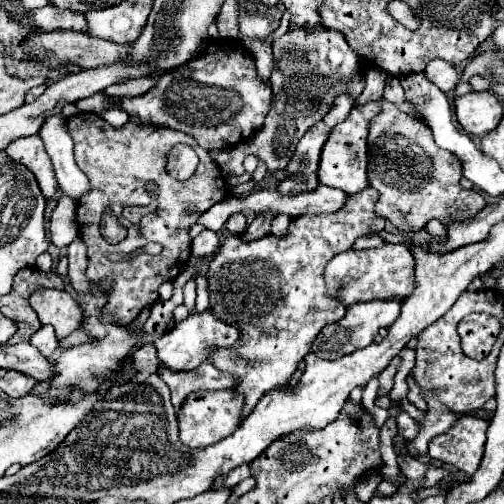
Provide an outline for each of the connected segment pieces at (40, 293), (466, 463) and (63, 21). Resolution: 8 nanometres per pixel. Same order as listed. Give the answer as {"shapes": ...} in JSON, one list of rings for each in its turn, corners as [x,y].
{"shapes":[[[[38,289],[30,295],[30,305],[40,323],[48,323],[56,329],[60,341],[82,325],[82,309],[66,291]]],[[[464,415],[464,419],[458,421],[448,433],[442,433],[428,443],[428,455],[432,459],[440,459],[448,465],[454,465],[458,471],[472,475],[482,461],[486,429],[488,421]]],[[[46,5],[42,9],[26,11],[24,15],[36,29],[42,29],[42,31],[54,31],[54,29],[86,31],[86,23],[84,23],[82,13],[66,11],[66,9],[60,9],[60,7],[54,7],[54,5]]]]}

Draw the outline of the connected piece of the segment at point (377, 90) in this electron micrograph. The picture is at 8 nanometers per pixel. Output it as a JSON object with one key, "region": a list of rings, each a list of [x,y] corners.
{"region":[[[377,67],[370,68],[365,74],[365,82],[368,82],[363,91],[356,99],[358,105],[364,105],[367,101],[377,101],[383,96],[387,73]]]}

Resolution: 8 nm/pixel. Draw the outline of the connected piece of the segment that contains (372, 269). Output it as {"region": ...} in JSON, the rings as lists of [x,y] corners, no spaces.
{"region":[[[384,243],[376,249],[350,249],[344,253],[338,253],[328,265],[326,265],[326,283],[330,287],[330,295],[336,295],[342,299],[346,307],[360,303],[360,301],[372,301],[372,299],[388,299],[388,297],[408,297],[414,291],[414,257],[410,249],[402,243],[392,245]]]}

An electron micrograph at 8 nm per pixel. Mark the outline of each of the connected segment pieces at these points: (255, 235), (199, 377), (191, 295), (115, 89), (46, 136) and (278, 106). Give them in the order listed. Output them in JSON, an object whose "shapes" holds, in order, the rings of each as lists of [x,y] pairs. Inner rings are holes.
{"shapes":[[[[270,211],[256,215],[256,219],[248,225],[248,229],[240,235],[240,239],[244,239],[244,241],[254,241],[254,239],[260,239],[260,237],[268,235],[268,233],[270,233],[270,221],[272,221],[274,217],[276,217],[276,213],[270,213]]],[[[202,363],[192,371],[174,371],[170,367],[158,367],[158,377],[170,387],[176,413],[182,409],[186,397],[194,391],[218,391],[236,387],[236,379],[230,373],[222,373],[212,367],[212,363]]],[[[192,276],[190,280],[184,285],[184,305],[188,307],[188,311],[194,311],[194,303],[196,303],[196,283],[195,276]]],[[[144,77],[144,79],[130,79],[124,83],[114,83],[106,87],[104,93],[110,97],[134,97],[134,95],[146,93],[150,87],[152,87],[152,79]]],[[[62,115],[48,117],[42,123],[38,135],[42,137],[46,153],[52,159],[60,189],[68,197],[78,201],[90,189],[90,183],[88,183],[86,175],[78,169],[78,165],[74,161],[74,153],[72,153],[74,143],[72,143],[72,137],[68,135],[66,119]]],[[[288,31],[272,43],[272,49],[274,71],[270,77],[270,85],[274,97],[270,113],[266,115],[264,125],[258,133],[254,133],[252,137],[248,137],[232,149],[229,161],[221,166],[223,176],[226,176],[226,173],[237,174],[237,166],[243,166],[246,155],[258,155],[268,167],[266,177],[274,177],[276,171],[288,165],[290,155],[294,153],[304,131],[322,121],[322,117],[332,107],[334,97],[346,93],[344,85],[350,81],[354,71],[362,69],[360,57],[354,55],[354,51],[350,51],[342,35],[338,35],[338,31]],[[300,93],[308,97],[306,109],[302,109],[302,99],[294,99]]]]}

